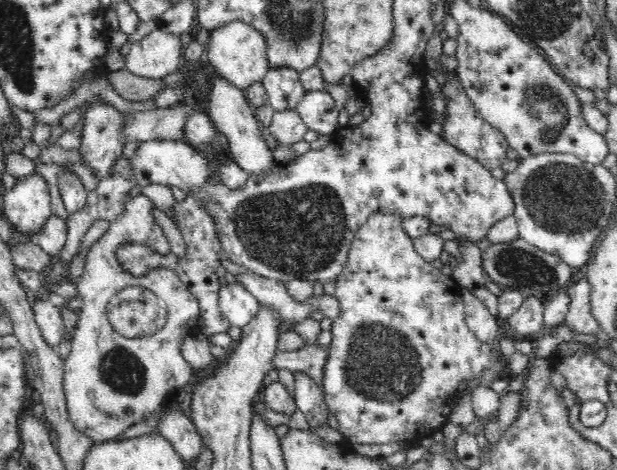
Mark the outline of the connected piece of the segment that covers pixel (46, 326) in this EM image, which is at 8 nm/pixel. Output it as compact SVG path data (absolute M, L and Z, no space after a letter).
M36 298L33 302L33 312L46 343L57 350L64 337L63 319L67 315L65 310L52 304L50 300Z

